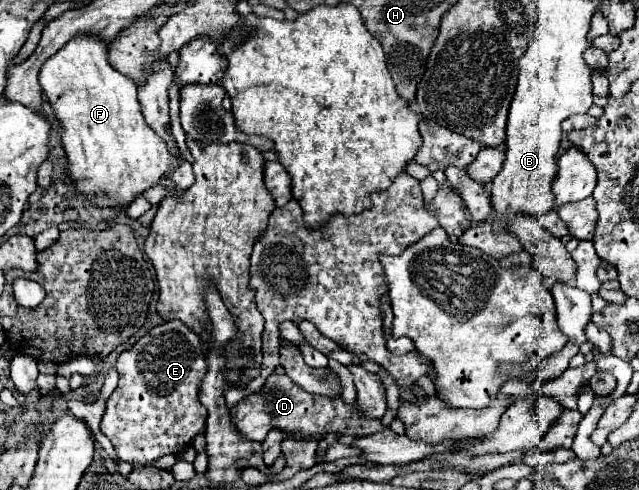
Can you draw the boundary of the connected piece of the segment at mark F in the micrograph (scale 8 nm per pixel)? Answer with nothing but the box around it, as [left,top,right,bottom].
[40,32,178,208]

